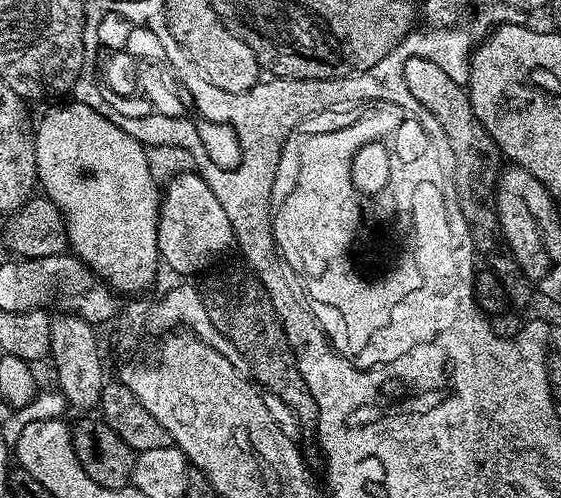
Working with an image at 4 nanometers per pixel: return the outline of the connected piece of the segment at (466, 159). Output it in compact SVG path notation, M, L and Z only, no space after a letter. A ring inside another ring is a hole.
M411 57L407 65L403 65L403 81L407 81L407 89L411 89L418 108L427 109L437 119L447 141L451 145L451 153L455 157L455 193L459 197L459 211L469 226L474 252L485 254L488 270L496 273L505 290L506 300L513 299L519 305L530 302L525 290L531 286L529 279L519 269L515 257L502 243L501 226L497 220L497 177L503 170L503 156L497 143L487 133L483 121L475 117L475 109L471 109L469 92L458 80L447 77L435 61L427 61L423 57Z

